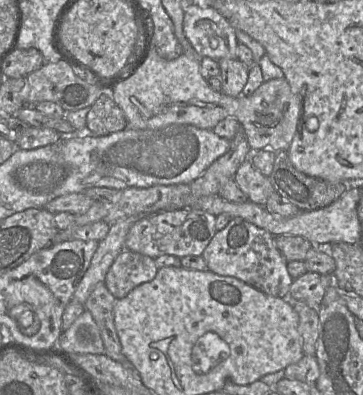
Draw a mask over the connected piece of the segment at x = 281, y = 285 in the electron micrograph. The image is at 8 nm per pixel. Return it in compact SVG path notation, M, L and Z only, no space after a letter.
M232 217L224 229L216 231L202 257L208 271L235 277L265 294L290 300L288 291L293 279L287 271L288 262L275 246L274 236L240 217Z

